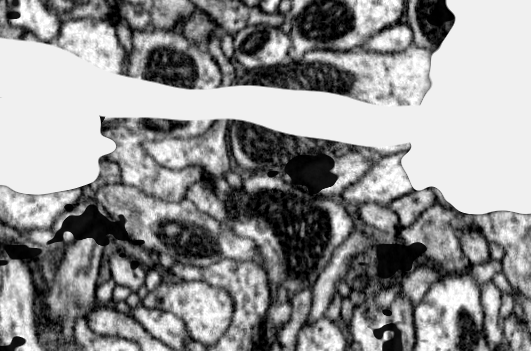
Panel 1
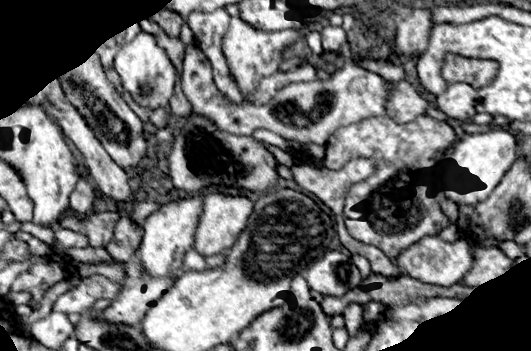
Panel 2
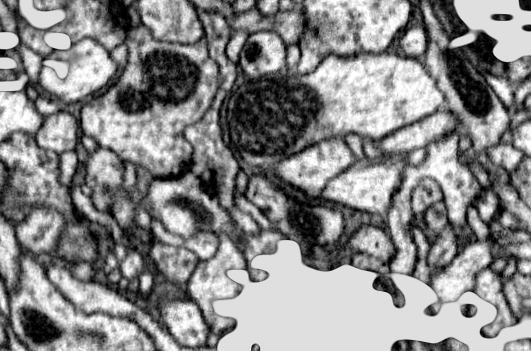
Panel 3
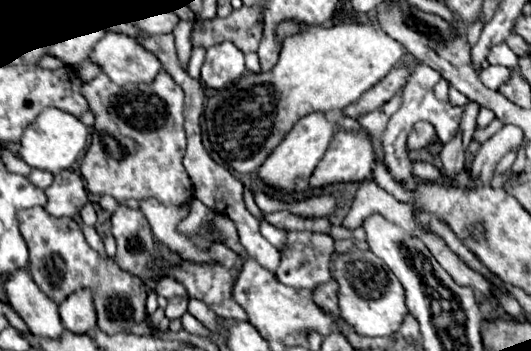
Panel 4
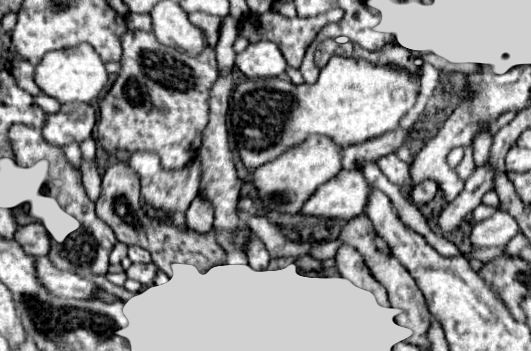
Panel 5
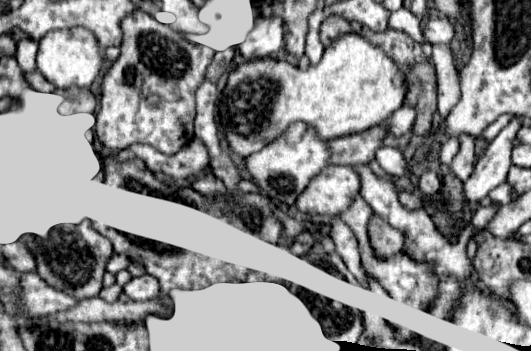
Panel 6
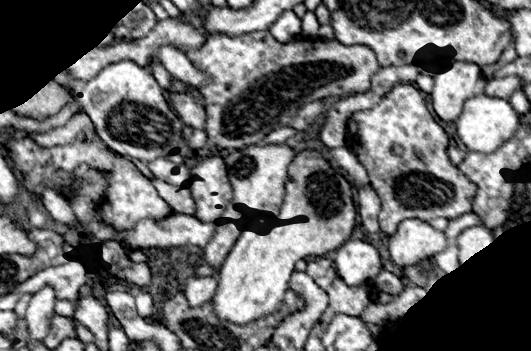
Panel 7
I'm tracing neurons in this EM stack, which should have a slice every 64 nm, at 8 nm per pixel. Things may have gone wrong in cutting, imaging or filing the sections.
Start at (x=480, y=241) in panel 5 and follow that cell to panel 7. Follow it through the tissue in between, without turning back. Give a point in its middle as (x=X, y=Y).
(x=38, y=313)

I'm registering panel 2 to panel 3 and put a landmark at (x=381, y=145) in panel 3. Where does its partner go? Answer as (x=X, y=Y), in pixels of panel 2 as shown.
(x=182, y=266)

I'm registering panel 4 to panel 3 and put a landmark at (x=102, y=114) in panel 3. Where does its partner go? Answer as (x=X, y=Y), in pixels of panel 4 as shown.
(x=100, y=168)

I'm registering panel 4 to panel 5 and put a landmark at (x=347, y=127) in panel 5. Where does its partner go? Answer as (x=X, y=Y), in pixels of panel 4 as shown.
(x=321, y=101)

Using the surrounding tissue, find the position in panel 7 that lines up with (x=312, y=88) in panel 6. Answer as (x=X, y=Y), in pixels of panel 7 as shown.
(x=282, y=253)

